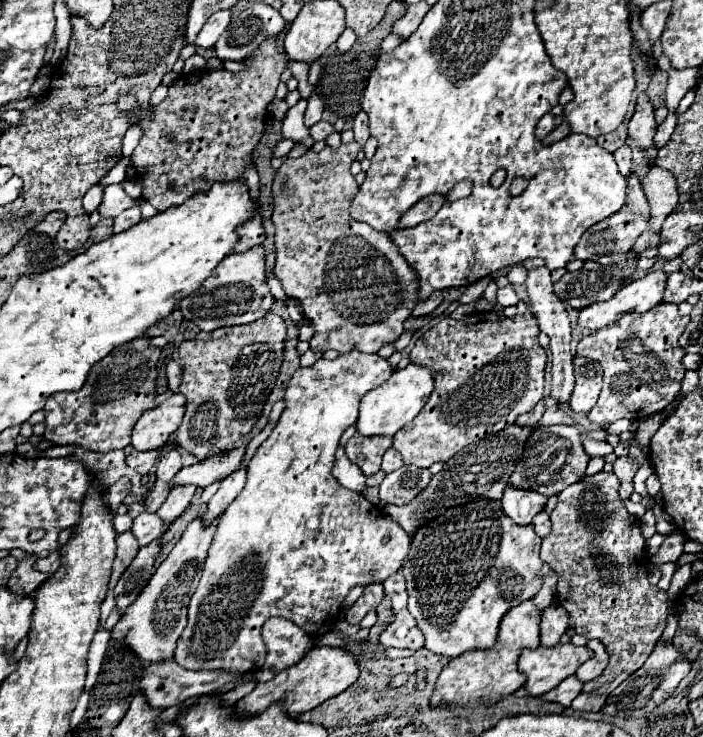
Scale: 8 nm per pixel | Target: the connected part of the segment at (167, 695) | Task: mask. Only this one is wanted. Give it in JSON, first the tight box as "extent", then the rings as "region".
{"extent":[141,660,241,708],"region":[[[165,660],[165,662],[153,662],[147,668],[143,668],[141,672],[141,690],[147,696],[149,704],[153,708],[169,708],[175,704],[183,704],[187,698],[191,696],[201,696],[201,694],[211,694],[213,690],[237,682],[241,676],[227,676],[227,672],[193,672],[187,668],[181,668],[179,664],[175,664],[173,660]]]}

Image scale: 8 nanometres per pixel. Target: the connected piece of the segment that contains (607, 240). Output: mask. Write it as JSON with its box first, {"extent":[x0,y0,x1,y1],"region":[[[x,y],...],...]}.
{"extent":[575,174,651,264],"region":[[[631,174],[629,176],[629,184],[627,184],[627,204],[621,208],[621,212],[617,212],[615,216],[595,224],[593,228],[589,228],[577,248],[575,248],[575,258],[577,260],[595,260],[599,264],[617,264],[621,260],[625,260],[627,252],[633,248],[635,240],[645,232],[647,228],[647,222],[649,222],[651,214],[649,214],[649,204],[647,204],[647,198],[643,194],[643,188],[641,188],[641,182],[637,178],[637,174]]]}

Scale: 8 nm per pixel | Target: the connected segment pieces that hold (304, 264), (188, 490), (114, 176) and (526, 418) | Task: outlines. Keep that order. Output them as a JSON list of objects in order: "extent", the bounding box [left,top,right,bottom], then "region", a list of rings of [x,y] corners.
[{"extent":[275,130,419,354],"region":[[[345,130],[341,132],[341,146],[337,150],[329,146],[321,152],[309,150],[301,158],[289,158],[275,172],[275,276],[283,284],[287,298],[299,300],[305,318],[311,320],[315,336],[309,344],[315,352],[333,348],[339,354],[347,354],[351,350],[375,354],[383,344],[393,344],[403,334],[403,322],[419,302],[417,282],[415,278],[409,278],[409,264],[401,258],[393,240],[385,232],[375,232],[371,226],[355,222],[349,214],[347,206],[359,188],[353,174],[349,172],[357,152],[359,144],[353,138],[353,130]]]},{"extent":[157,486,197,526],"region":[[[177,486],[177,488],[173,488],[173,492],[171,492],[171,496],[167,496],[163,508],[159,508],[159,512],[157,512],[163,518],[165,526],[169,526],[175,518],[179,518],[185,512],[185,508],[189,506],[195,490],[197,490],[197,486]]]},{"extent":[98,157,130,186],"region":[[[123,157],[122,160],[113,167],[98,183],[100,186],[108,186],[122,182],[126,178],[126,169],[130,164],[130,158]]]},{"extent":[517,400,545,426],"region":[[[541,400],[531,412],[527,412],[527,414],[521,414],[521,416],[517,416],[517,424],[523,424],[523,426],[535,426],[539,420],[541,420],[541,416],[543,416],[543,412],[545,412],[545,402]]]}]

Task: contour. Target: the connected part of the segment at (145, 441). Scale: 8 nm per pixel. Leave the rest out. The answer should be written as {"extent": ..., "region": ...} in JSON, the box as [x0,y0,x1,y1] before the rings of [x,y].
{"extent":[133,394,185,452],"region":[[[173,394],[163,404],[145,412],[133,428],[133,448],[139,452],[149,452],[161,448],[169,436],[179,428],[185,414],[185,396]]]}

